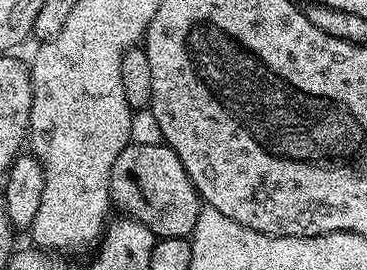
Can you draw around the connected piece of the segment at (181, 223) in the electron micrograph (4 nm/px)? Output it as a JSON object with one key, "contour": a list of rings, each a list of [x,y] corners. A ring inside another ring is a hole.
{"contour":[[[128,143],[117,156],[110,174],[112,205],[124,215],[135,218],[153,231],[157,238],[188,237],[196,226],[201,199],[185,172],[180,158],[166,144],[137,145]]]}

